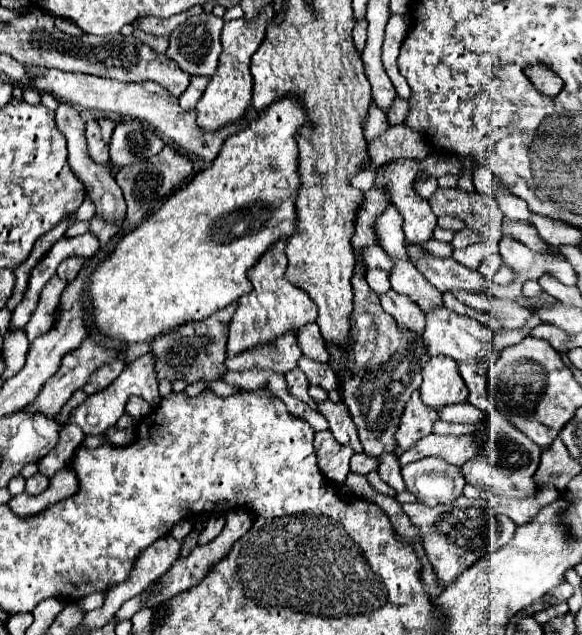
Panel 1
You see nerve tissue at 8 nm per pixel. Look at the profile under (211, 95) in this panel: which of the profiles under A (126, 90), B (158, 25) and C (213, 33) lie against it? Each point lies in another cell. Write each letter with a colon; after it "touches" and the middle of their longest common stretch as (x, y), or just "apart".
A: touches (221, 127)
B: apart
C: touches (221, 50)

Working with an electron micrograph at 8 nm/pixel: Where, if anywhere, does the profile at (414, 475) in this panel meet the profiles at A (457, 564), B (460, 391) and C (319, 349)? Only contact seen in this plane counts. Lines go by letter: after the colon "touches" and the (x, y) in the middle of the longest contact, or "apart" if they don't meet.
A: touches (439, 504)
B: apart
C: apart

